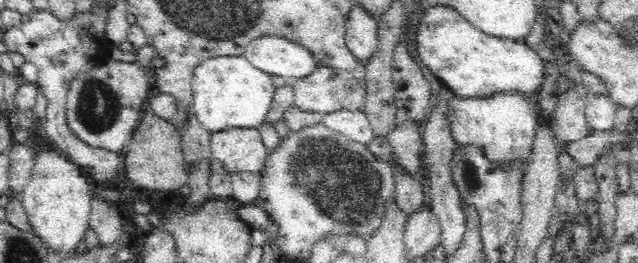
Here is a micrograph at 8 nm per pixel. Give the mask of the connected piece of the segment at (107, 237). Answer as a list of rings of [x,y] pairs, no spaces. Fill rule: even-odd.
[[[96,196],[90,205],[90,228],[97,233],[100,245],[109,245],[122,230],[122,218],[109,201],[102,200]]]

